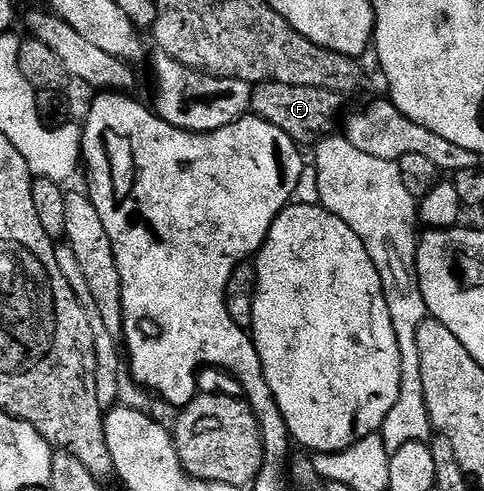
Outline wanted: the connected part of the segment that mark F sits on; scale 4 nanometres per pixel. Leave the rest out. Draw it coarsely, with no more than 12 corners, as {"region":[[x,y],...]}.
{"region":[[261,81],[250,112],[300,147],[336,132],[344,98]]}

